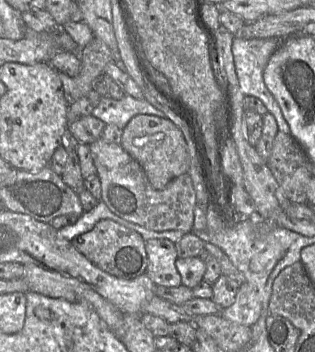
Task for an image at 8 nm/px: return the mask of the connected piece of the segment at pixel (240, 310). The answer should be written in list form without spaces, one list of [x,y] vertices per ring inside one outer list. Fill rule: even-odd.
[[[243,281],[234,303],[221,309],[220,314],[227,320],[251,327],[261,315],[262,304],[255,288]]]

